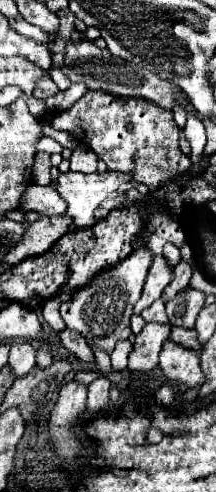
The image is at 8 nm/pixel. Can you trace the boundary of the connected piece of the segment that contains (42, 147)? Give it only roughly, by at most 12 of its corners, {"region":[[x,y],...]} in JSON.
{"region":[[47,136],[37,140],[37,152],[61,152],[63,146]]}

